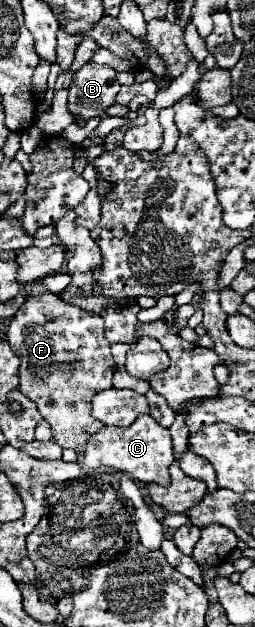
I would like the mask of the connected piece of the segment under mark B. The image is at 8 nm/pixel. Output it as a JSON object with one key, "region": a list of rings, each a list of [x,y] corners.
{"region":[[[84,65],[74,73],[68,95],[68,111],[80,121],[102,115],[110,105],[114,105],[120,83],[116,81],[116,71],[108,65]]]}

